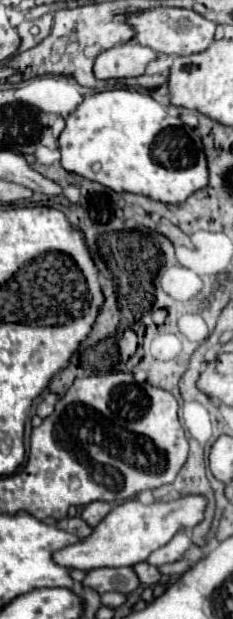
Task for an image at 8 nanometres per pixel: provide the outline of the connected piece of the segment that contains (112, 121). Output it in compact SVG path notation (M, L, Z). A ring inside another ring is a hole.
M107 90L85 96L65 122L65 130L59 136L61 166L113 192L141 194L165 204L179 204L209 184L199 132L169 116L147 94Z

